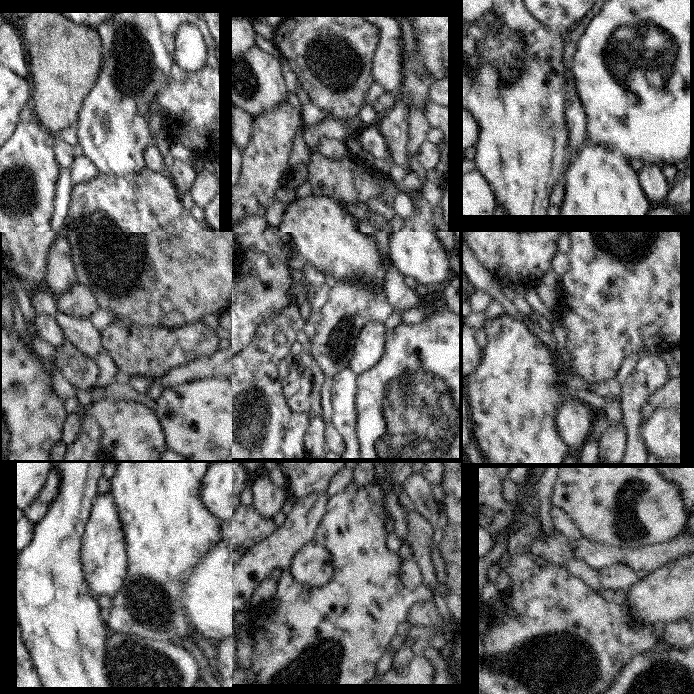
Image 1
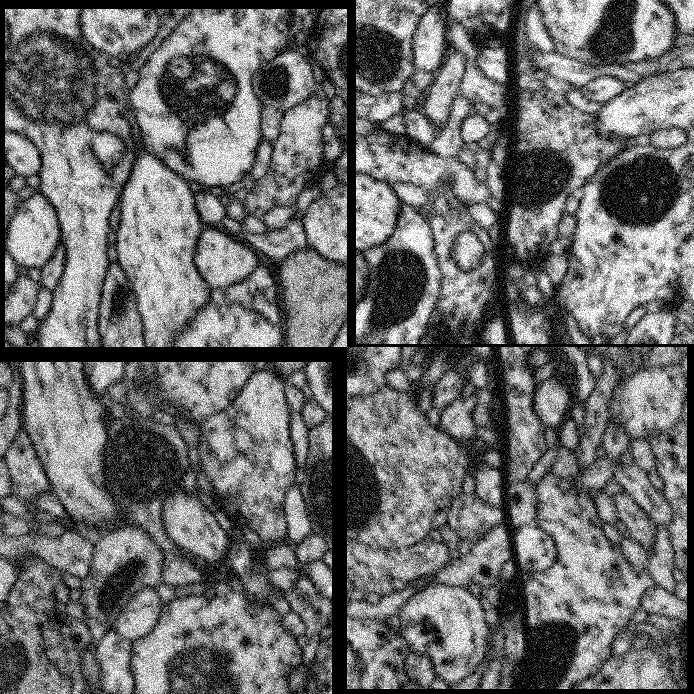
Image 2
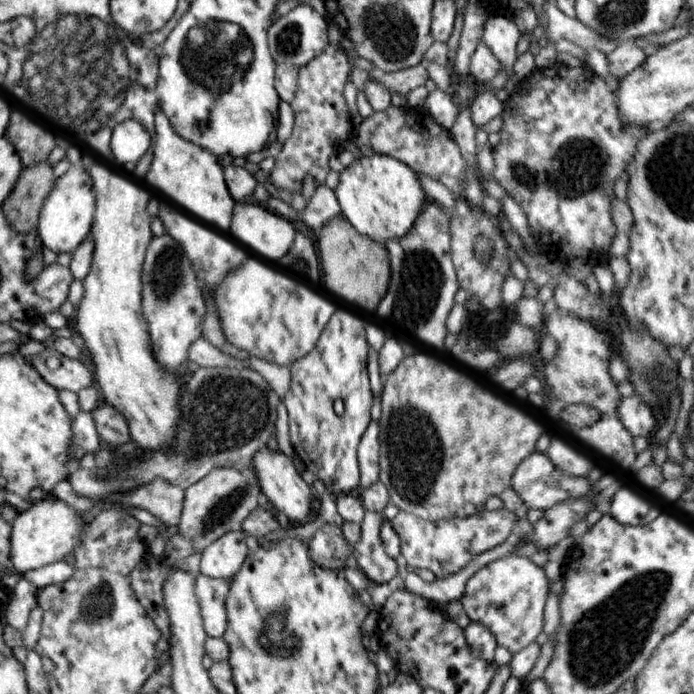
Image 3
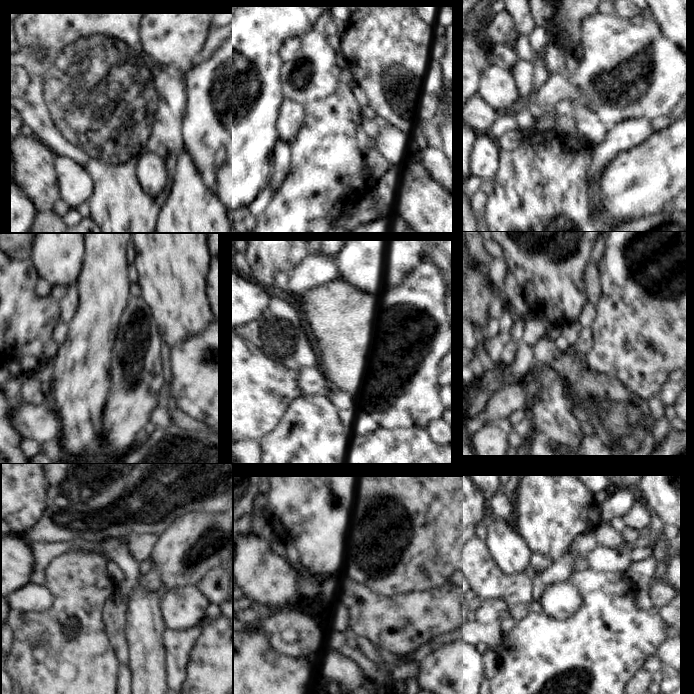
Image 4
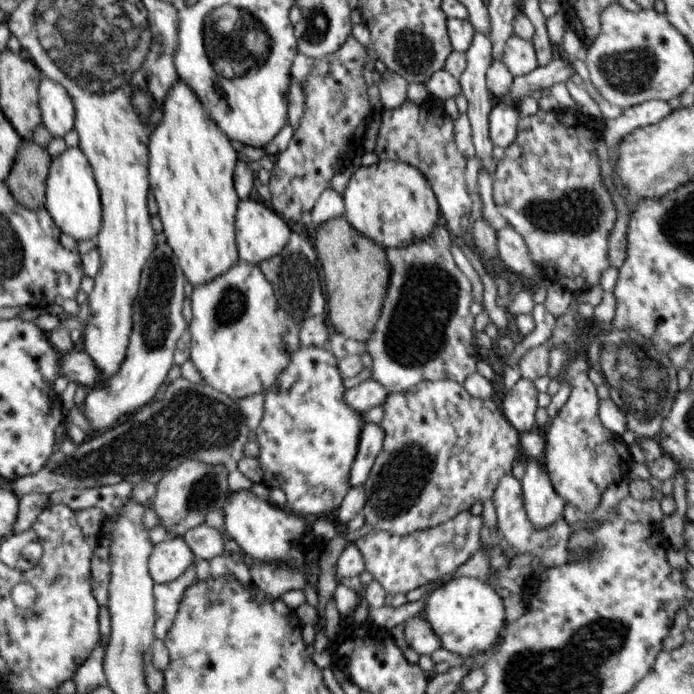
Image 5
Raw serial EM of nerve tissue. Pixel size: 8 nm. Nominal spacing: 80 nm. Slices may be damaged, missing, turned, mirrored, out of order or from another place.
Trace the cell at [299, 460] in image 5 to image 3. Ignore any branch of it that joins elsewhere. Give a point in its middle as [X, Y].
[339, 362]

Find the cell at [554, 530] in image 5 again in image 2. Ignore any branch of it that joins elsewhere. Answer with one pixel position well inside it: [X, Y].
[471, 516]

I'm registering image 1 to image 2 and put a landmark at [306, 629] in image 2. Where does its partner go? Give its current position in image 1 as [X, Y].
[65, 392]

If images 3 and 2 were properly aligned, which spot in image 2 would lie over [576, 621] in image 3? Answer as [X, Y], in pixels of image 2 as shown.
[510, 660]

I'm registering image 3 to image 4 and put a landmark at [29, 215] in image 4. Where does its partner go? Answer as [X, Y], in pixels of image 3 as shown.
[12, 171]

